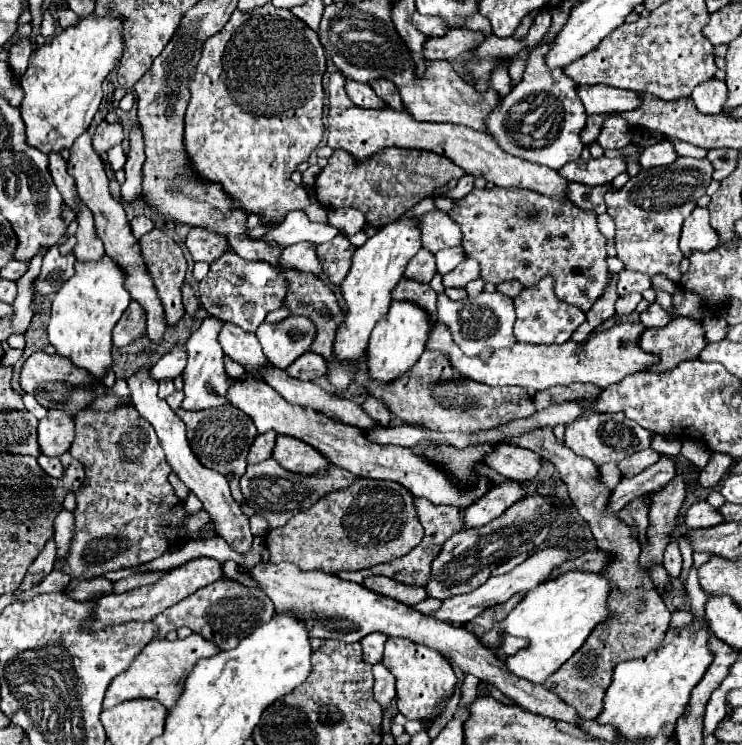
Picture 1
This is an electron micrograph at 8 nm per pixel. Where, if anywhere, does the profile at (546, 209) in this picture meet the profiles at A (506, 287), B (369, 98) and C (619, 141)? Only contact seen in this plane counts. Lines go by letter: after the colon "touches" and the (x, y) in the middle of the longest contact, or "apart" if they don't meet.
A: touches (511, 279)
B: apart
C: apart

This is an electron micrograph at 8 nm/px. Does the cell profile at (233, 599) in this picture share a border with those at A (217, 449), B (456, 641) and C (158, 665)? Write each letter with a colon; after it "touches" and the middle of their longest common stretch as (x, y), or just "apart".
A: apart
B: touches (269, 597)
C: touches (208, 639)

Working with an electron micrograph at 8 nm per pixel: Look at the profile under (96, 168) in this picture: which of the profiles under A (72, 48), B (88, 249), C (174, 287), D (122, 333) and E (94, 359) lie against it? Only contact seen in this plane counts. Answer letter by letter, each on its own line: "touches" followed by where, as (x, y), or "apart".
A: touches (77, 137)
B: touches (94, 221)
C: touches (152, 282)
D: touches (144, 310)
E: touches (123, 271)

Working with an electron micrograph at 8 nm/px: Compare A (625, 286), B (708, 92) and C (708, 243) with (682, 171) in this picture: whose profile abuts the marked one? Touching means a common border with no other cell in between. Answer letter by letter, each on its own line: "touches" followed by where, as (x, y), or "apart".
A: touches (638, 271)
B: apart
C: touches (680, 232)

